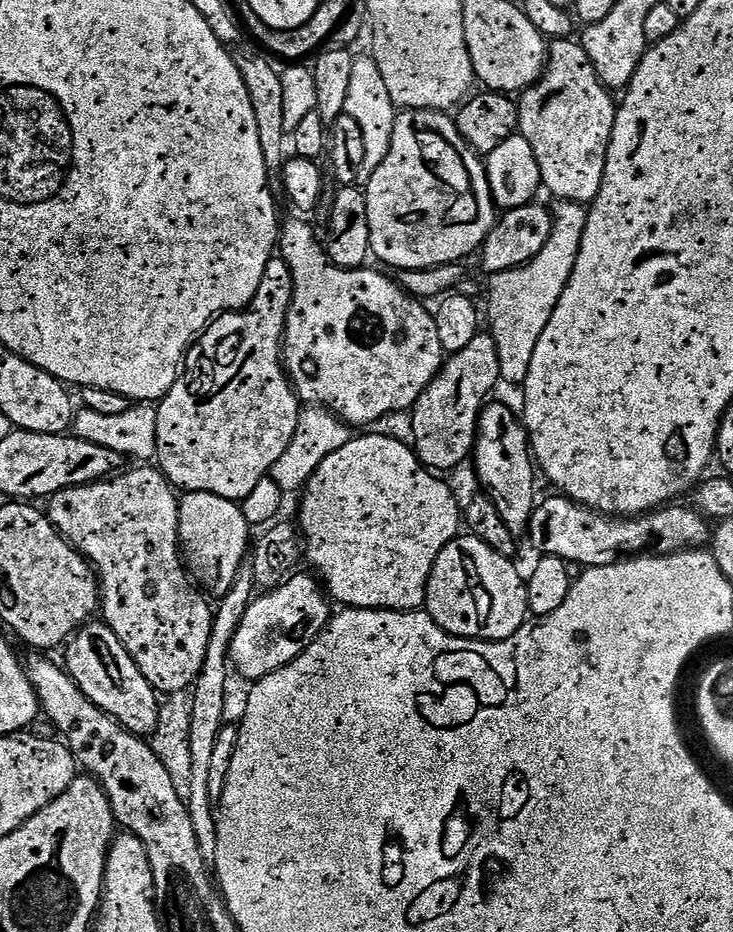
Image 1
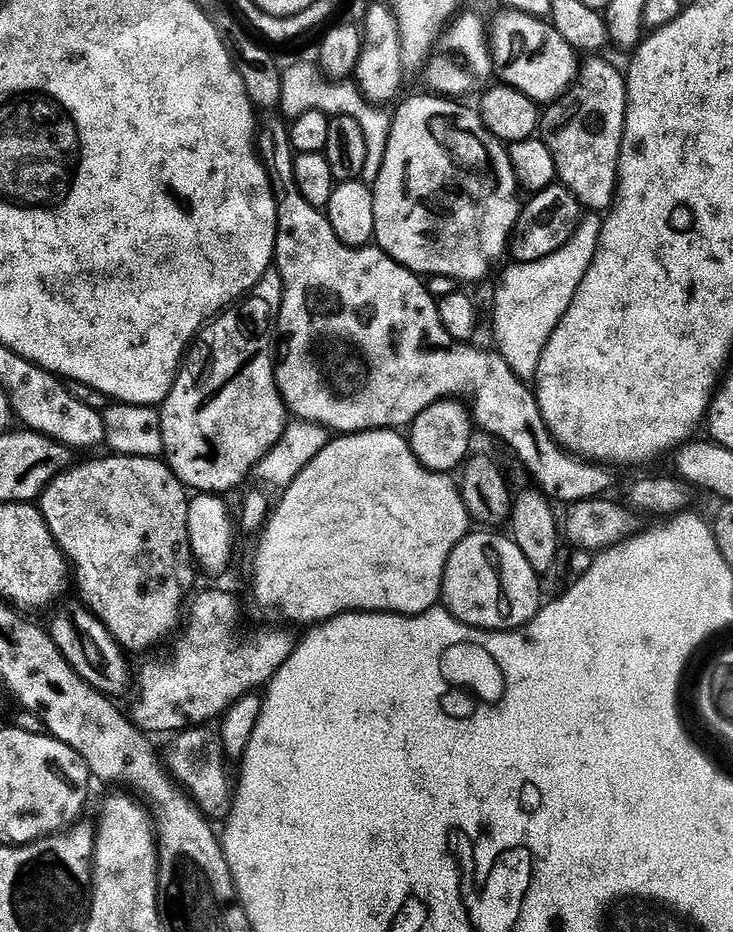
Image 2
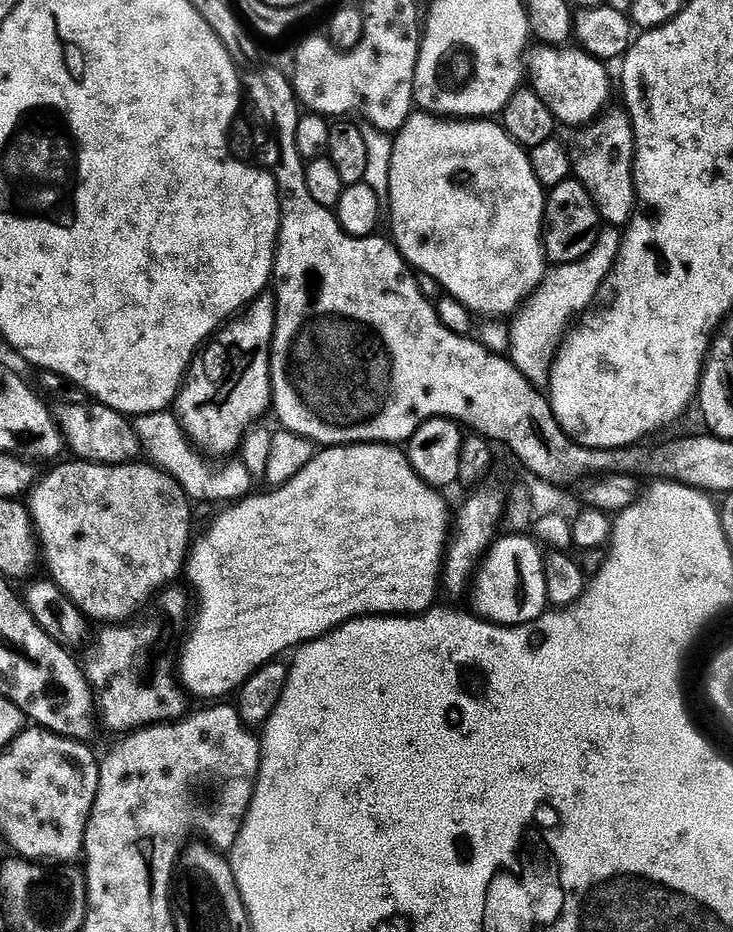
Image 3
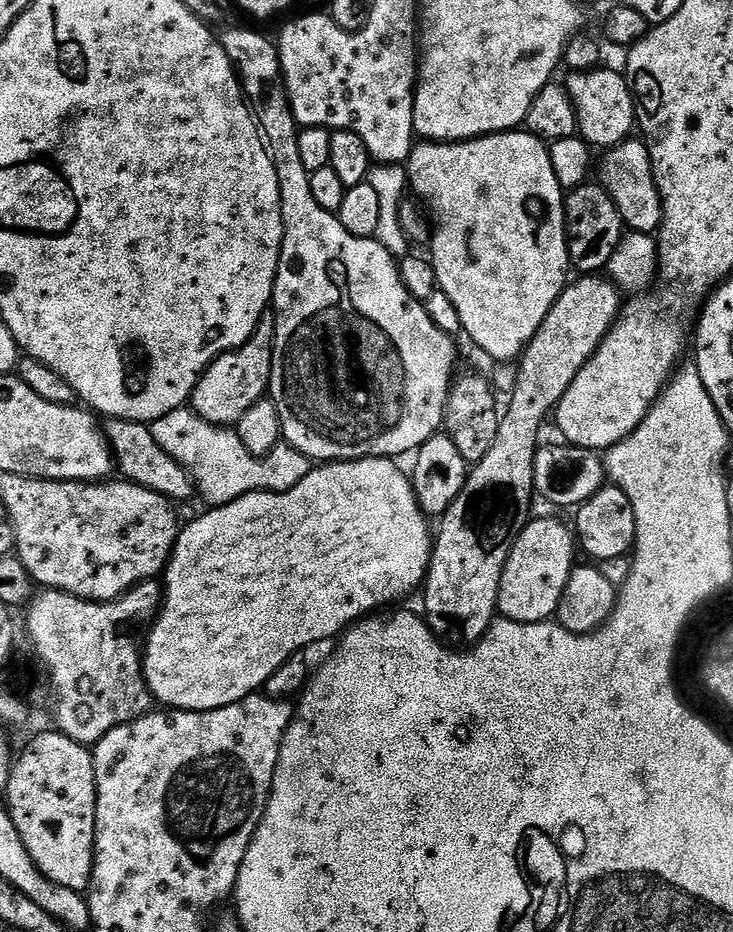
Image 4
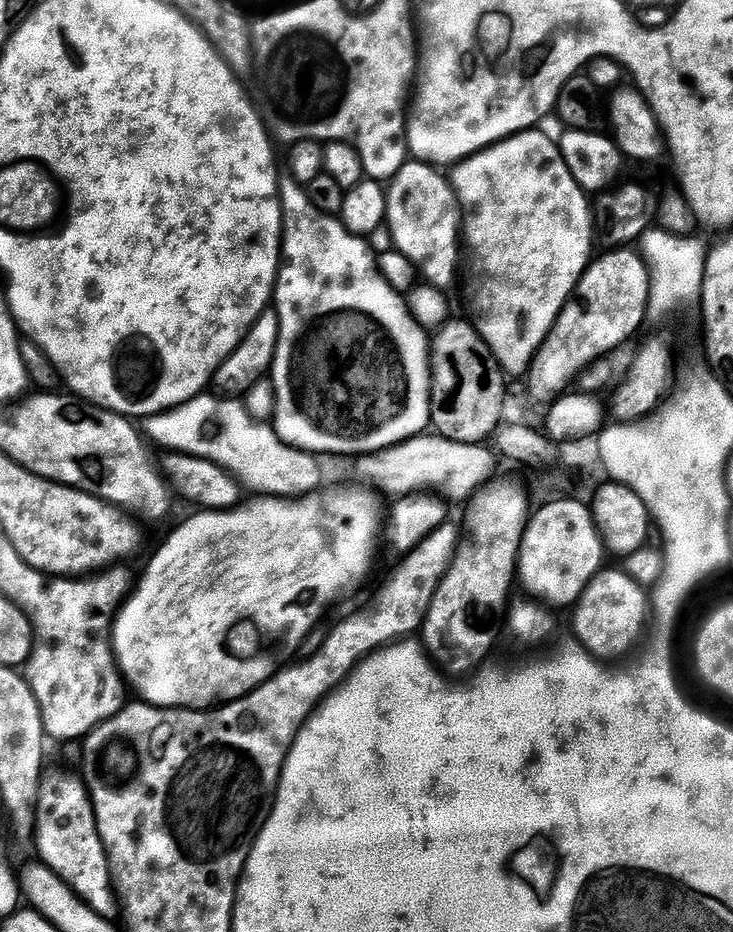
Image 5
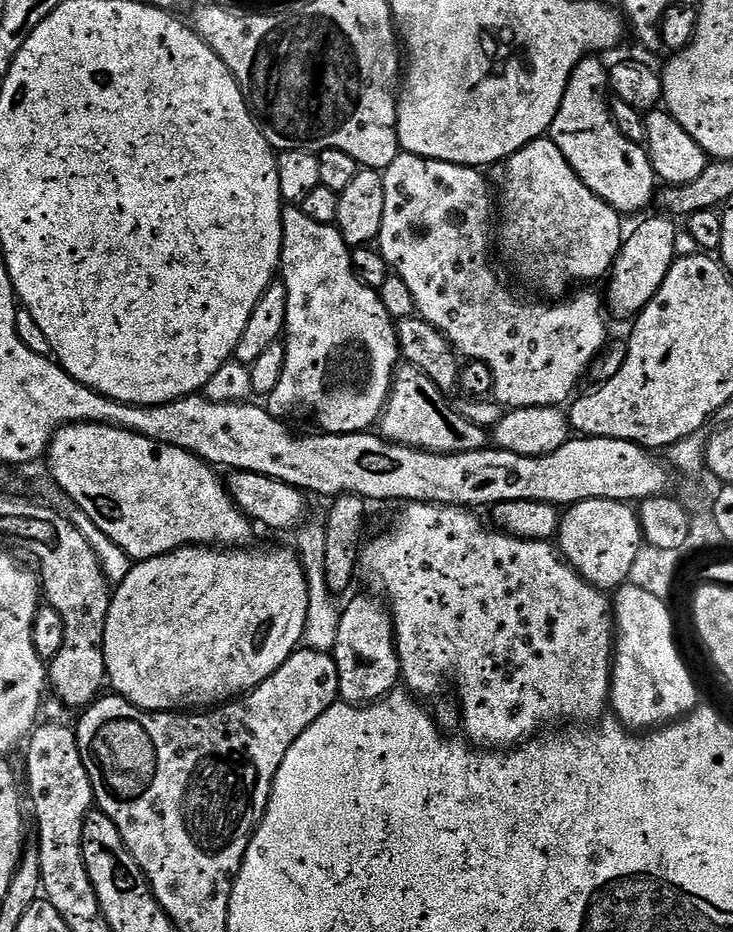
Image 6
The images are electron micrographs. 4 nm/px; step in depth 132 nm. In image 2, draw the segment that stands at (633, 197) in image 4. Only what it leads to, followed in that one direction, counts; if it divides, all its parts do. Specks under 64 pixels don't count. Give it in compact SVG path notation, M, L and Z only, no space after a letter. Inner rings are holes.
M600 58L583 61L576 83L559 102L547 105L539 135L554 154L559 183L573 192L585 209L604 214L616 203L620 151L628 113L628 85L623 71Z

